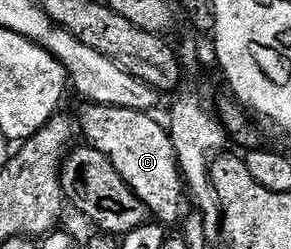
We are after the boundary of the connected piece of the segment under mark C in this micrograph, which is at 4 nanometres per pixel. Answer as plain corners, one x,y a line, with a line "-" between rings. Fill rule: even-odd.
86,104
84,108
81,121
79,117
79,129
85,132
89,140
86,142
111,159
115,171
123,175
123,183
139,195
146,210
161,225
180,226
191,212
191,198
185,188
185,178
177,168
175,147
169,138
168,128
162,122
160,125
149,113
106,105

